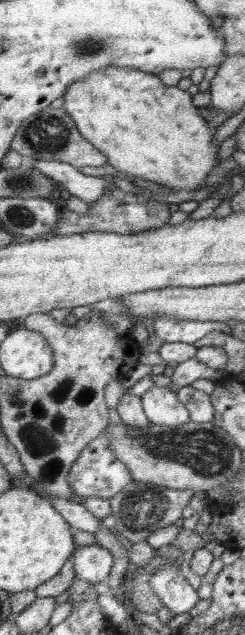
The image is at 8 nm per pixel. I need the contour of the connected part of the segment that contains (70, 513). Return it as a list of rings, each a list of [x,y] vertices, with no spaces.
[[[49,498],[47,500],[53,506],[53,509],[56,509],[73,528],[94,535],[103,526],[101,518],[93,515],[83,504],[65,498]]]

